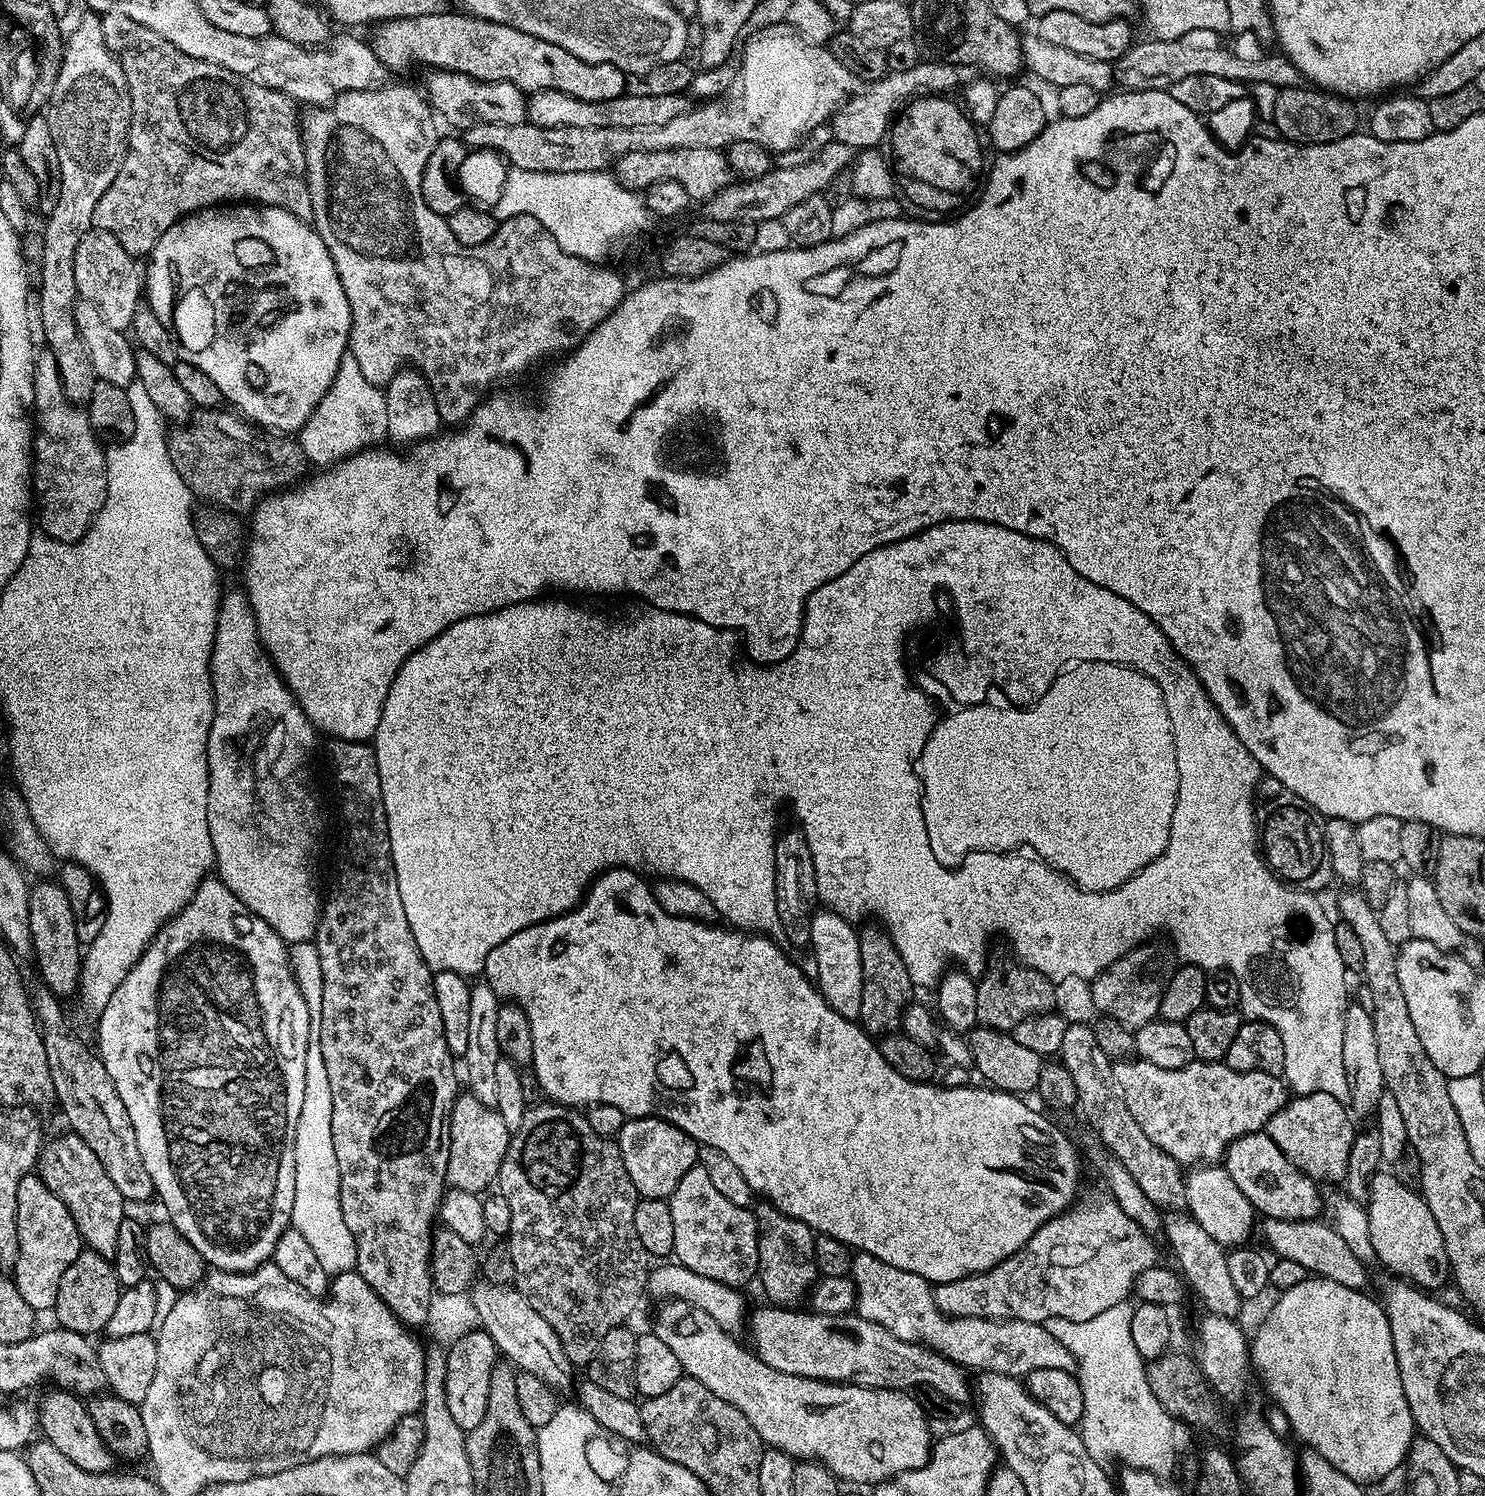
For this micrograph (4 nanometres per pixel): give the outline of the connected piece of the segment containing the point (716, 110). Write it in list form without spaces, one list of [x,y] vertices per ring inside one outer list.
[[[787,22],[766,26],[751,33],[743,41],[738,56],[737,76],[730,86],[718,96],[689,107],[687,112],[678,114],[678,118],[662,126],[554,126],[543,128],[529,122],[523,124],[491,124],[482,122],[463,129],[462,139],[469,149],[492,148],[499,152],[512,168],[534,170],[535,172],[603,172],[611,169],[616,161],[626,154],[642,150],[666,150],[670,148],[689,148],[706,146],[707,148],[727,149],[734,142],[758,142],[767,152],[785,152],[795,148],[820,124],[831,121],[836,109],[850,96],[861,91],[859,76],[850,74],[838,58],[834,58],[831,47],[812,44],[796,28]]]

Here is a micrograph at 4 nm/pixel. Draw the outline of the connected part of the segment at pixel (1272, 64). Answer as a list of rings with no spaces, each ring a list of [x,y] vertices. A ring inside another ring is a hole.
[[[1190,30],[1176,40],[1151,38],[1133,43],[1121,60],[1115,61],[1114,80],[1121,89],[1145,92],[1151,88],[1171,89],[1174,82],[1190,74],[1218,74],[1218,78],[1254,85],[1260,82],[1272,83],[1276,88],[1294,87],[1301,83],[1299,70],[1287,56],[1271,56],[1260,45],[1261,37],[1254,32],[1241,32],[1227,44],[1225,37],[1214,30]]]

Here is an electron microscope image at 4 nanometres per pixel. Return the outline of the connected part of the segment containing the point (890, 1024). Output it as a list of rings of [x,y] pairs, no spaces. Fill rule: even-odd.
[[[883,927],[859,929],[862,960],[862,1004],[859,1023],[873,1038],[885,1037],[901,1027],[901,1016],[907,1006],[913,1003],[914,985],[910,974],[906,974],[906,962],[894,946]]]

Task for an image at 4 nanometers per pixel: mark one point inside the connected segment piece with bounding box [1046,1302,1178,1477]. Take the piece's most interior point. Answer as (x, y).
(1121, 1420)

